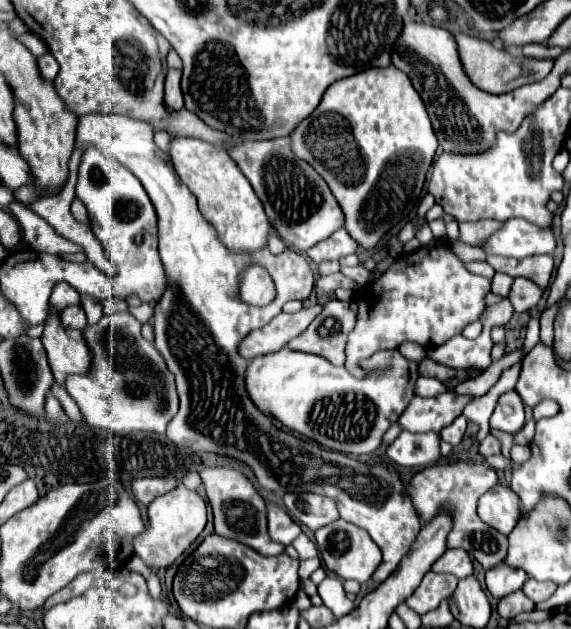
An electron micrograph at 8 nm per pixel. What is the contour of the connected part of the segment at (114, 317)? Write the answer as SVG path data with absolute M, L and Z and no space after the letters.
M116 312L110 316L104 316L98 324L88 326L84 330L86 342L92 350L94 368L86 376L68 376L66 378L66 390L80 406L86 422L96 428L110 430L118 436L128 436L130 432L154 432L164 434L168 422L176 416L176 384L174 376L168 372L162 356L154 350L150 342L146 342L140 334L140 322L130 312Z

